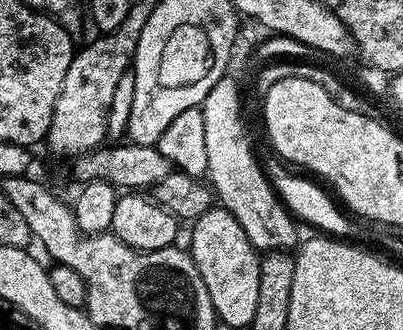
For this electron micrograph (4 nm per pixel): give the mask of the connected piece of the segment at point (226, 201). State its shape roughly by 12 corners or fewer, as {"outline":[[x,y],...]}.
{"outline":[[225,75],[199,108],[215,200],[256,250],[297,222],[252,154]]}

